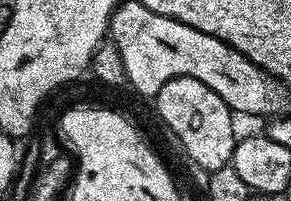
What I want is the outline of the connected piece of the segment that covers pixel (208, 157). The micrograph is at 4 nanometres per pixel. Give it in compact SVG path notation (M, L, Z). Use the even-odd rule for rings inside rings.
M187 76L172 78L172 82L164 82L157 96L153 97L152 104L158 107L158 116L170 127L171 134L182 143L190 164L202 166L211 173L227 167L233 161L235 113L230 111L224 98L208 90L204 82Z

